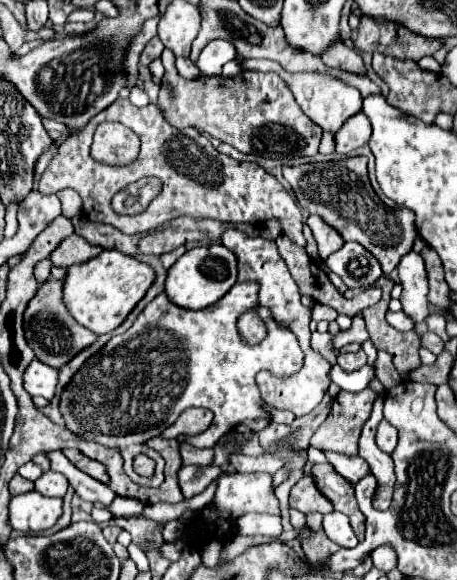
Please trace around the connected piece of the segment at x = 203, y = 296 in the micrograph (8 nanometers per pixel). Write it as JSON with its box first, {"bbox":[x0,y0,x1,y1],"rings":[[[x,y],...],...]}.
{"bbox":[165,243,237,309],"rings":[[[213,243],[211,247],[197,247],[187,251],[177,259],[173,267],[169,267],[165,279],[165,295],[169,297],[171,303],[183,309],[205,309],[219,301],[235,285],[235,279],[237,279],[235,255],[223,245]]]}

